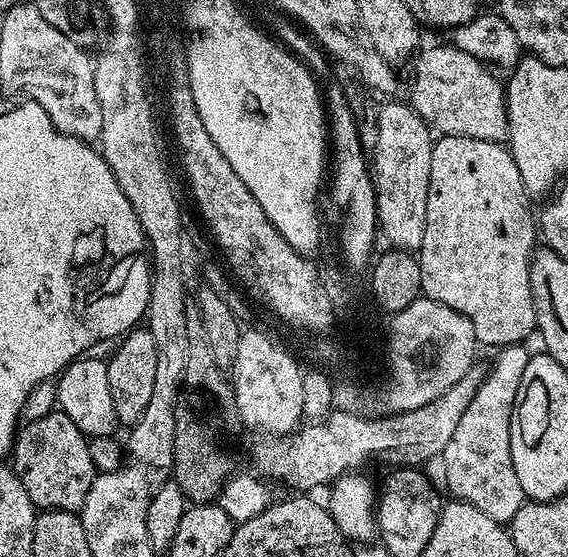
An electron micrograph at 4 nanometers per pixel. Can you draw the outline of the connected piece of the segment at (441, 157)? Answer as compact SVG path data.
M444 135L434 140L431 149L431 160L429 161L429 209L425 209L425 241L421 241L417 252L417 258L419 261L419 268L421 269L421 285L423 286L422 294L426 298L437 301L441 305L445 305L449 309L453 309L457 313L461 313L465 318L471 322L473 327L473 333L476 340L480 344L488 343L489 346L495 347L494 349L502 349L512 345L522 344L523 339L527 339L536 330L535 326L535 302L533 301L533 293L531 292L531 286L529 285L529 269L531 268L531 256L537 247L537 223L533 218L533 211L531 215L531 203L525 185L521 181L521 173L517 173L517 161L513 161L510 150L503 143L494 143L493 141L481 141L480 139L474 139L473 137L457 137L456 135Z

